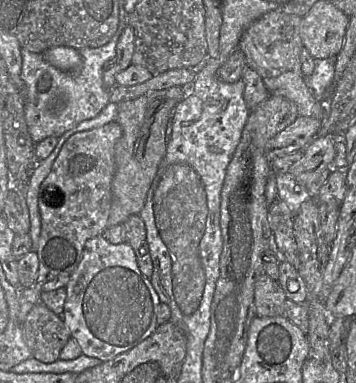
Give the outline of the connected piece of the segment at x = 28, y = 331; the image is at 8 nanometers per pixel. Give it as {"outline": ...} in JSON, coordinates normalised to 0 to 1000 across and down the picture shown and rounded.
{"outline":[[[118,789],[79,817],[67,838],[67,875],[90,930],[124,948],[169,937],[169,922],[199,880],[174,825],[149,817]]]}

